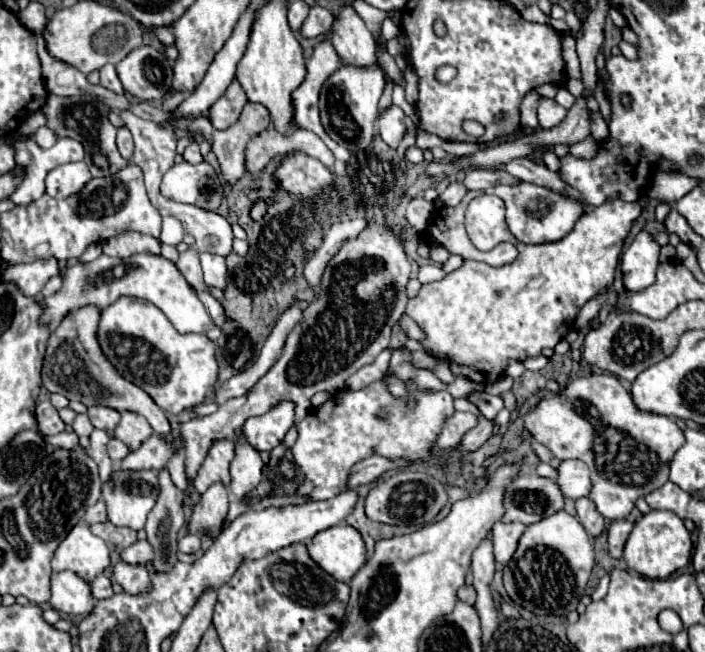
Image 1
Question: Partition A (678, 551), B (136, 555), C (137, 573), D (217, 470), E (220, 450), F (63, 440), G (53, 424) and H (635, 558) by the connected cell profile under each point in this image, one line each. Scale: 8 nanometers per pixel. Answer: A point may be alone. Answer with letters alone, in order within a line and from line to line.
A H
B
C
D E
F
G

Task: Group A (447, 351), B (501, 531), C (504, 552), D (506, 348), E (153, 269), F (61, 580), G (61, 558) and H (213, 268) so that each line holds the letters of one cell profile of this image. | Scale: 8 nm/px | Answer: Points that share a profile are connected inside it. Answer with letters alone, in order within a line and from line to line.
A D
B C
E
F
G
H

